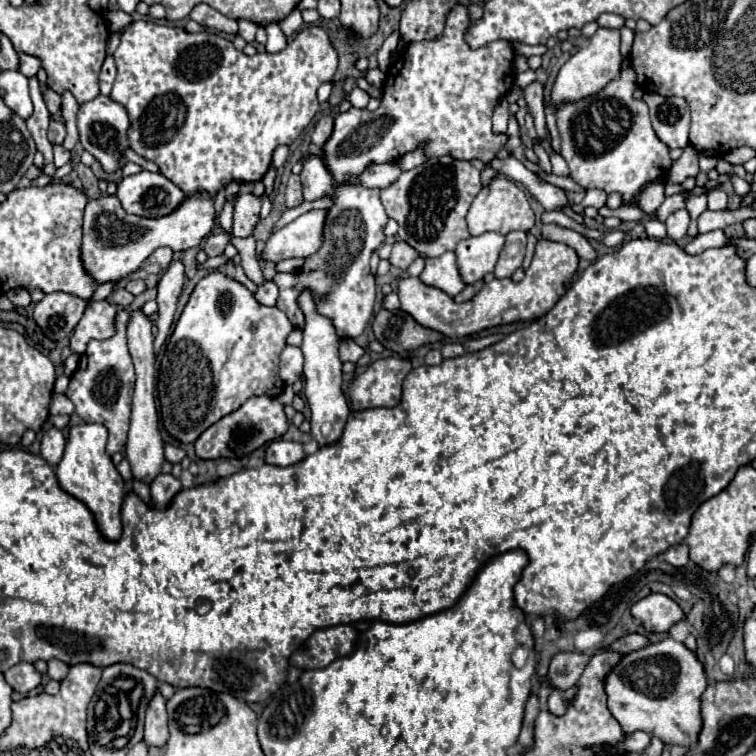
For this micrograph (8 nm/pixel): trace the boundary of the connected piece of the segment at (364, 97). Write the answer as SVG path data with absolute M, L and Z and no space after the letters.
M355 87L355 89L353 89L353 93L349 95L349 101L351 101L351 105L353 105L353 107L357 107L357 109L365 109L365 107L367 107L367 103L369 103L369 95L367 95L363 89Z

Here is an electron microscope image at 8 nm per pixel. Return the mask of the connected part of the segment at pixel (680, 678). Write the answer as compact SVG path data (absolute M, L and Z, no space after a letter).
M667 637L659 643L651 643L639 651L623 655L621 661L607 673L603 685L607 695L607 707L625 733L645 731L649 735L661 737L665 743L677 745L693 745L697 741L697 733L701 731L699 697L707 687L707 679L703 665L697 661L695 653L691 653L683 643Z

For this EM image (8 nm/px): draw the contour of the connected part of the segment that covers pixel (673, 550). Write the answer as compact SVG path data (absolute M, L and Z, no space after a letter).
M679 543L679 545L673 545L665 551L665 561L671 563L673 567L683 567L687 565L689 561L689 549L685 543Z

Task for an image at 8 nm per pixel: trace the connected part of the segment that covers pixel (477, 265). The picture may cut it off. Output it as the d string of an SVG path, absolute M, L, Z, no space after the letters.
M485 233L479 237L469 237L461 241L455 249L457 263L461 269L461 277L467 285L483 279L497 265L499 253L505 245L505 235L501 233Z

